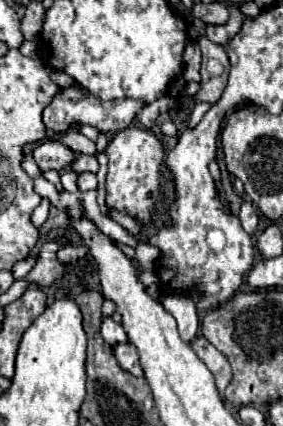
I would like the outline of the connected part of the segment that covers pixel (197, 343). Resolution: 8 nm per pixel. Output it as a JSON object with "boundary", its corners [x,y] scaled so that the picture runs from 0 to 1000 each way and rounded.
{"boundary":[[[703,791],[675,805],[682,824],[703,833],[703,843],[731,857],[731,866],[760,880],[760,904],[774,913],[774,927],[795,923],[802,904],[816,899],[816,862],[788,829],[774,829],[731,796]]]}

